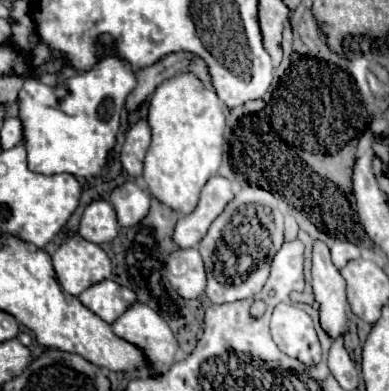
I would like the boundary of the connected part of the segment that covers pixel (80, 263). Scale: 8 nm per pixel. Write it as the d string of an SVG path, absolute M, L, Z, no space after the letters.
M73 235L55 251L53 269L63 291L77 297L83 289L111 277L111 259L99 245Z

